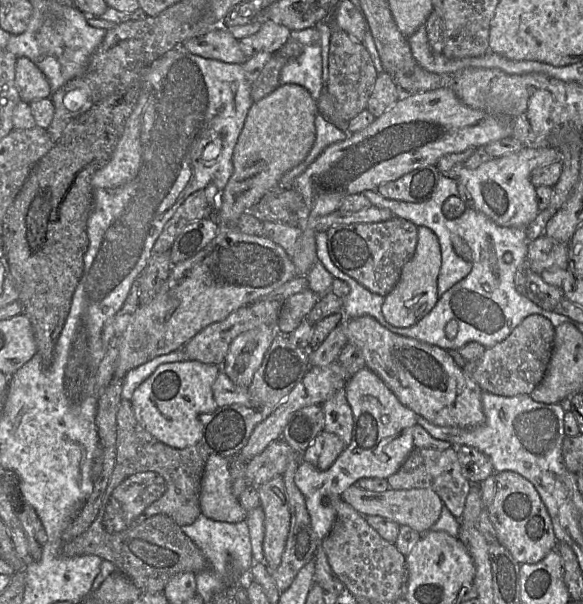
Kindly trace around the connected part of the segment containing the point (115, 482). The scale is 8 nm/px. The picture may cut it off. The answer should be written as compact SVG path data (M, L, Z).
M124 399L116 423L116 461L98 515L83 534L63 544L61 554L65 557L96 555L115 564L124 538L144 520L163 514L183 527L193 524L201 514L201 480L209 456L202 446L176 449L161 443L140 425L131 402Z

